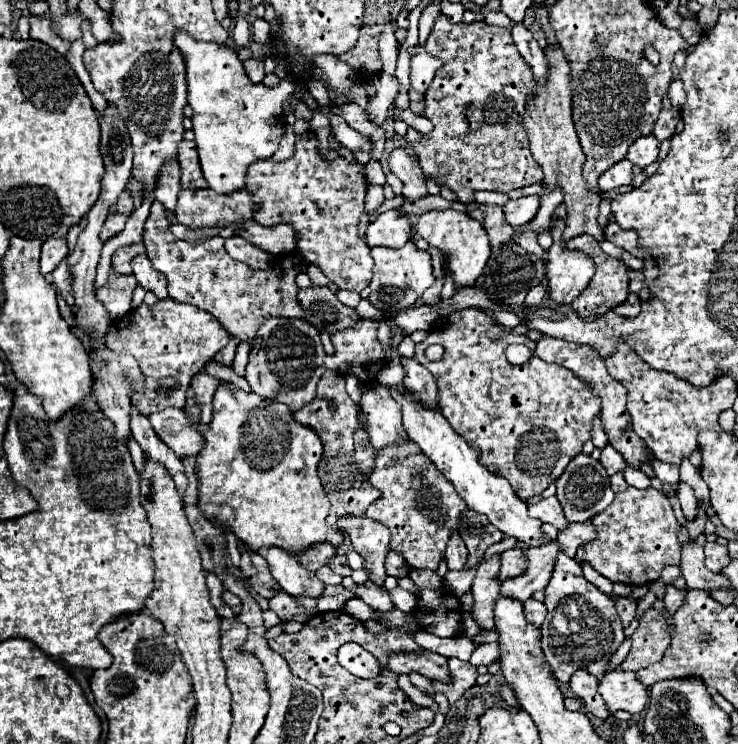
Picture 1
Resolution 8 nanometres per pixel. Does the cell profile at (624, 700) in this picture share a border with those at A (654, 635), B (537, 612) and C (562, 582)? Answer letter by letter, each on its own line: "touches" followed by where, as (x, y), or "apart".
A: touches (626, 670)
B: apart
C: touches (604, 674)

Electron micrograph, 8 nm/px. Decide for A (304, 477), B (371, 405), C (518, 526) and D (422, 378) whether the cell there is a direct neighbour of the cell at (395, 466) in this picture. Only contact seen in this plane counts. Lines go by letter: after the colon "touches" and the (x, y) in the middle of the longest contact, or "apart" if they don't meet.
A: apart
B: touches (392, 443)
C: touches (439, 470)
D: apart

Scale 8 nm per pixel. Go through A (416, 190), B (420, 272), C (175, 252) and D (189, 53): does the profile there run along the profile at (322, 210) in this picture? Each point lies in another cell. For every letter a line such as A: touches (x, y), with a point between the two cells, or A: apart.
A: apart
B: touches (372, 266)
C: touches (303, 258)
D: touches (251, 165)

